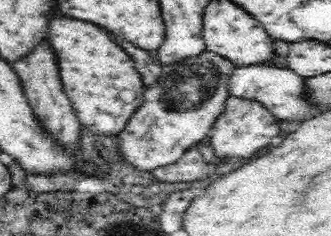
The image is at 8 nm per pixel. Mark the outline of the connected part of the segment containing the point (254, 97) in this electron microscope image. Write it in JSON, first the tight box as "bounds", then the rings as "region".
{"bounds":[226,65,307,119],"region":[[[255,65],[255,67],[233,66],[226,79],[228,98],[236,97],[240,100],[261,103],[271,115],[285,119],[303,115],[307,109],[301,103],[301,77],[291,69]]]}

